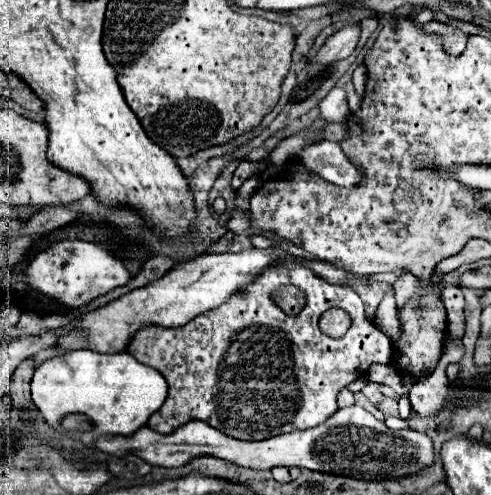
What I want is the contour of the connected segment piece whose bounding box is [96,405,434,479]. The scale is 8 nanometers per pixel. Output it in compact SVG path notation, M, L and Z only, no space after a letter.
M360 405L338 409L326 423L318 427L284 433L264 441L232 439L222 431L216 431L214 427L208 427L208 423L196 419L192 423L186 423L184 427L178 427L170 435L160 435L150 427L142 427L130 437L100 437L96 441L96 447L116 457L132 453L144 459L146 463L160 467L180 467L196 455L216 455L220 459L228 459L230 463L250 469L272 469L284 465L326 471L356 479L398 479L416 473L420 467L426 467L434 461L432 439L428 435L410 429L388 429L382 421L378 421Z

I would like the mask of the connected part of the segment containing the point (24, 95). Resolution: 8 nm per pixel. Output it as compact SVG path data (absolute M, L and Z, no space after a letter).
M16 73L6 75L6 97L10 97L12 101L16 101L18 105L22 105L30 111L44 109L44 101Z

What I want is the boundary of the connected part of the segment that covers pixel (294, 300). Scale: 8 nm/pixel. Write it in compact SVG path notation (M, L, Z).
M282 287L276 293L276 301L286 313L298 313L304 307L304 293L296 287Z

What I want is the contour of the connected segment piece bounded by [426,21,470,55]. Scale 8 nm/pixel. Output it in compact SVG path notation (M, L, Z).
M432 21L432 23L426 23L426 29L434 31L434 33L442 33L444 35L444 49L450 53L450 55L460 55L460 51L464 51L466 47L466 41L470 35L462 33L460 29L452 27L450 23L442 23L442 21Z

